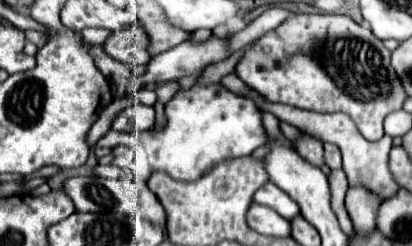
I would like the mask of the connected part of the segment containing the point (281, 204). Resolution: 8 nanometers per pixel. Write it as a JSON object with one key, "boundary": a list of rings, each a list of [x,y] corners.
{"boundary":[[[267,182],[263,188],[259,188],[253,196],[253,202],[269,206],[271,210],[275,210],[277,214],[281,214],[287,220],[293,220],[295,216],[299,216],[299,206],[295,200],[291,200],[281,188],[277,188],[275,184]]]}

